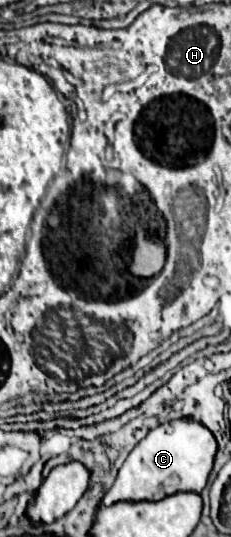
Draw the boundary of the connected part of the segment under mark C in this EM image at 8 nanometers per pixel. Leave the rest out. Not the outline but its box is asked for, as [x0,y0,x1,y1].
[99,420,215,506]

